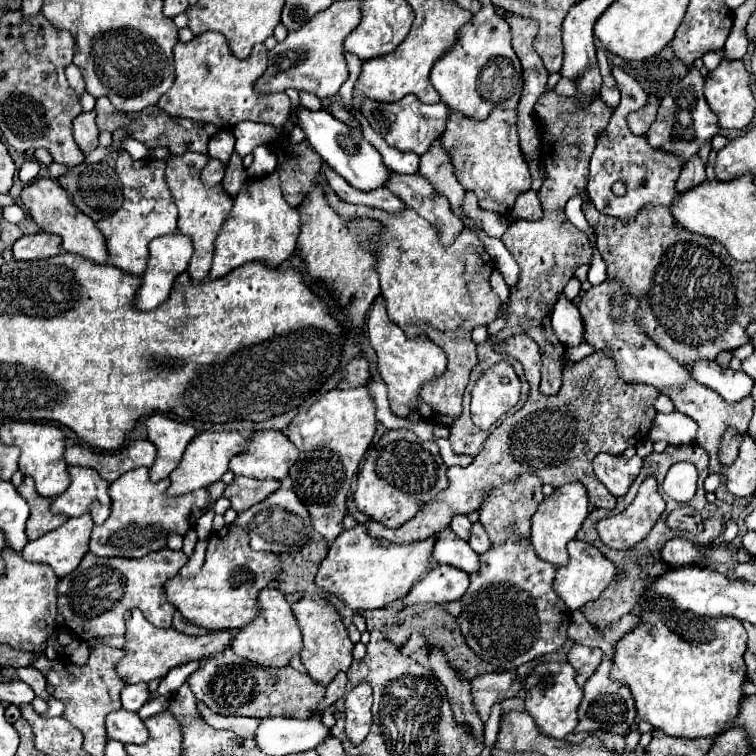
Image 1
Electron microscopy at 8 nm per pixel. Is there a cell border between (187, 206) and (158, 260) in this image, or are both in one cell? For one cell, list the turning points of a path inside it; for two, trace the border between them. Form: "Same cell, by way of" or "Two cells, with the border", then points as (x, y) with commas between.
Two cells, with the border (177, 231), (184, 234), (184, 236), (189, 236), (189, 239), (192, 241), (193, 244), (192, 258), (190, 258), (186, 271)

